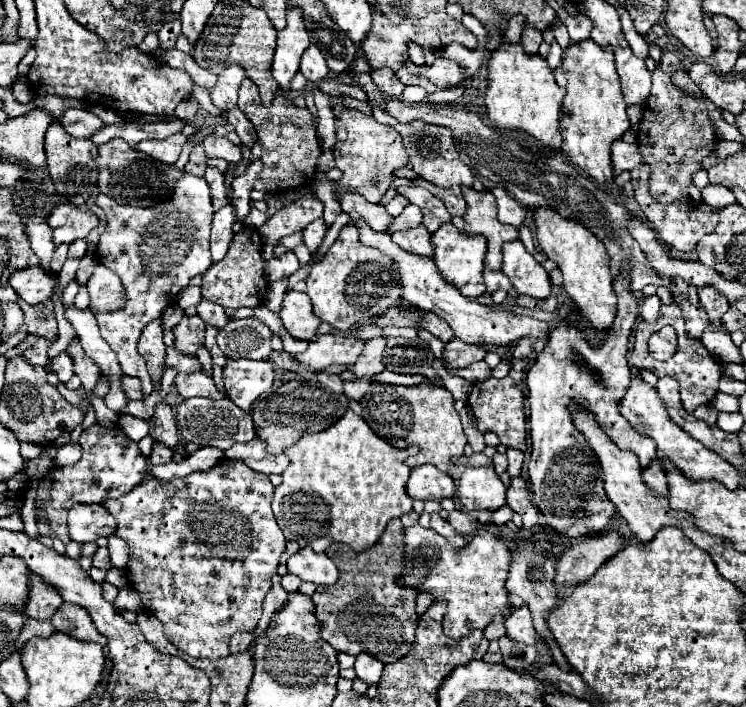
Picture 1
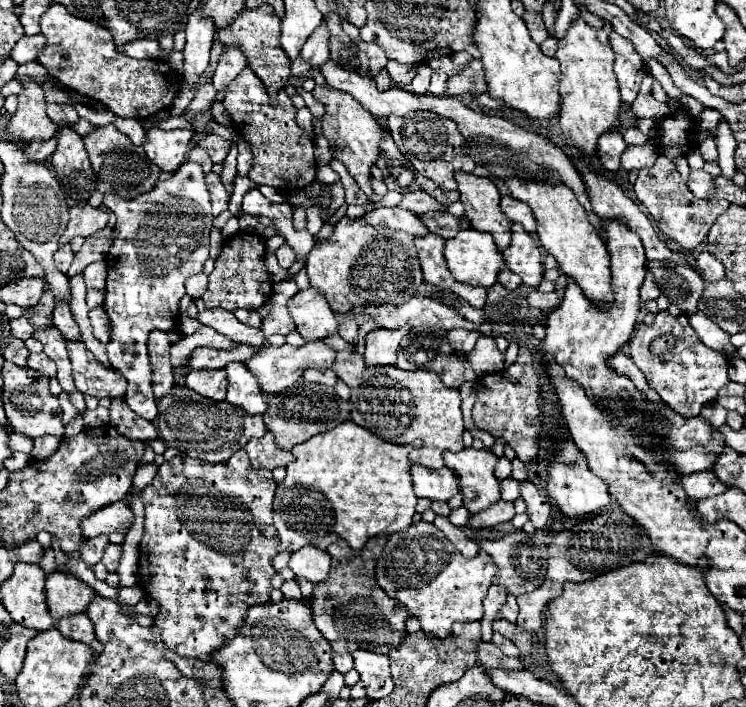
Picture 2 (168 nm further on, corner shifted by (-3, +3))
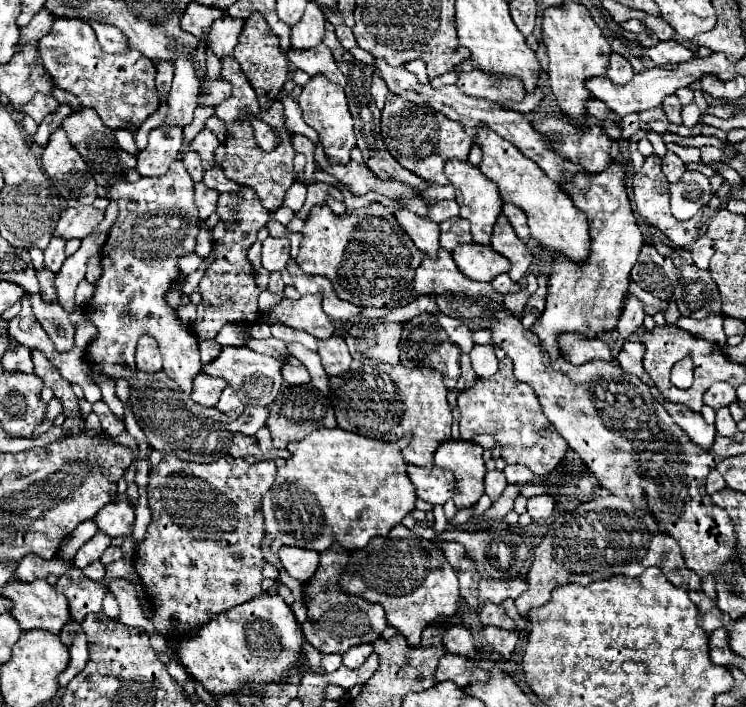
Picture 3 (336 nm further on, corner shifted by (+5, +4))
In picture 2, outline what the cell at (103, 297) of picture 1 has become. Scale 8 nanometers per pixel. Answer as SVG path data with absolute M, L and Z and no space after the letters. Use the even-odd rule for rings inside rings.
M103 262L89 264L83 270L83 278L85 278L85 284L87 286L105 286L105 280L107 280L107 264L103 264Z

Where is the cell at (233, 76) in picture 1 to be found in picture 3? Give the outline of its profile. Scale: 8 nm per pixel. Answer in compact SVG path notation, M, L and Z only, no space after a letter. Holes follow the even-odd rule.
M223 17L223 19L217 19L213 25L211 25L211 33L209 33L209 49L213 51L213 55L217 59L223 59L227 55L233 53L235 45L237 45L237 39L239 39L239 31L243 27L243 19L233 19L233 17Z

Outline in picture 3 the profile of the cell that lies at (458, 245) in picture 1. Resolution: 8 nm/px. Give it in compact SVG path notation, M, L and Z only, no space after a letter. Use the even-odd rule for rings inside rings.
M461 243L451 253L459 271L473 281L491 281L495 275L509 271L509 261L489 245Z

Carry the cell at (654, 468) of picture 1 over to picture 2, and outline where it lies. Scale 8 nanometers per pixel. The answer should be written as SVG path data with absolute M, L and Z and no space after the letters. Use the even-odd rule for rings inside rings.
M711 470L679 476L679 484L683 484L683 488L687 490L687 496L693 500L717 496L727 490L727 486L723 482L719 482L719 478Z

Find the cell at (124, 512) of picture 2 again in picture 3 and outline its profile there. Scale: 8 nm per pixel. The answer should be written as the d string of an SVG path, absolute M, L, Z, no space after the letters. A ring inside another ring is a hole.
M125 499L113 501L111 505L107 505L107 509L101 509L93 517L93 521L95 521L97 529L107 533L109 537L129 535L133 531L133 521L135 521L133 505Z

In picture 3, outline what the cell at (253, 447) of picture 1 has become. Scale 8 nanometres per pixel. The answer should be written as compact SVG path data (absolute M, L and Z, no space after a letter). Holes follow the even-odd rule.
M263 427L259 429L255 435L243 435L243 433L235 433L233 437L233 445L229 449L231 457L243 457L249 463L259 463L265 459L275 459L275 457L287 457L289 453L285 449L275 449L271 445L271 435L269 429Z

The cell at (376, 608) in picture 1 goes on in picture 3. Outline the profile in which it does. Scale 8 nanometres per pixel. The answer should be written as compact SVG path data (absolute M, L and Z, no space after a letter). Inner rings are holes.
M331 545L329 549L321 551L321 563L317 573L311 577L311 581L305 583L305 595L303 601L309 609L307 621L303 623L303 633L307 641L319 649L321 653L345 653L353 645L373 643L381 637L383 629L387 627L385 609L365 601L359 595L349 595L341 589L339 577L345 571L349 563L351 553L343 549L341 545Z

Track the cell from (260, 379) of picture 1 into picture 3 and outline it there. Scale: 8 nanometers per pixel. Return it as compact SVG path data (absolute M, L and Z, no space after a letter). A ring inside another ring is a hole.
M229 385L223 389L221 399L217 401L217 405L215 405L215 407L217 407L221 413L229 415L231 419L237 419L237 417L243 413L243 409L245 409L245 405L239 401L239 397L237 397L235 389L231 389Z

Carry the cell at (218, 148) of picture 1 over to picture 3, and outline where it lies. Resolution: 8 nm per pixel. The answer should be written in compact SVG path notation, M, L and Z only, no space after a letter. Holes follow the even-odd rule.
M203 129L191 143L189 147L193 151L199 153L201 161L203 161L203 169L211 169L215 165L215 151L219 147L219 139L209 131L209 129Z

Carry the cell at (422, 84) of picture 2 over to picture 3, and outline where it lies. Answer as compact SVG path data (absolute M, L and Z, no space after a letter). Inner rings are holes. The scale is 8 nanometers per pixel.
M415 59L415 61L409 61L407 65L405 65L415 77L419 77L421 81L429 81L429 77L427 77L427 71L425 71L425 63L421 61L421 59Z

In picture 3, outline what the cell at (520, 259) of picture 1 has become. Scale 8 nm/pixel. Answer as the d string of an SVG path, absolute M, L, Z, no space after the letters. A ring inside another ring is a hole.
M499 215L497 223L495 223L495 233L493 233L493 239L491 239L491 247L511 261L509 277L515 283L519 283L525 277L533 257L531 257L531 251L527 249L527 245L515 235L515 231L513 231L513 227L507 221L505 215Z

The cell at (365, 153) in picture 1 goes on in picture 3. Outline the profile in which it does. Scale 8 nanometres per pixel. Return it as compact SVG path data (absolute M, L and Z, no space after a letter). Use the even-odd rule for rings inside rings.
M323 75L311 77L311 81L303 87L303 93L297 97L297 103L303 109L305 123L319 133L327 159L335 161L337 165L347 165L347 161L351 161L349 153L357 145L357 139L355 139L353 117L349 113L349 103L347 103L343 87L327 81Z

